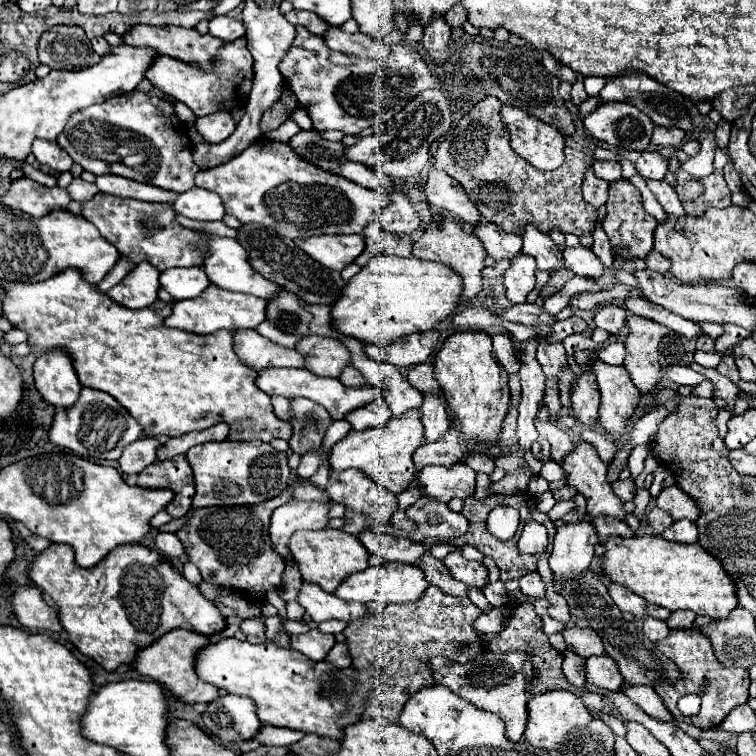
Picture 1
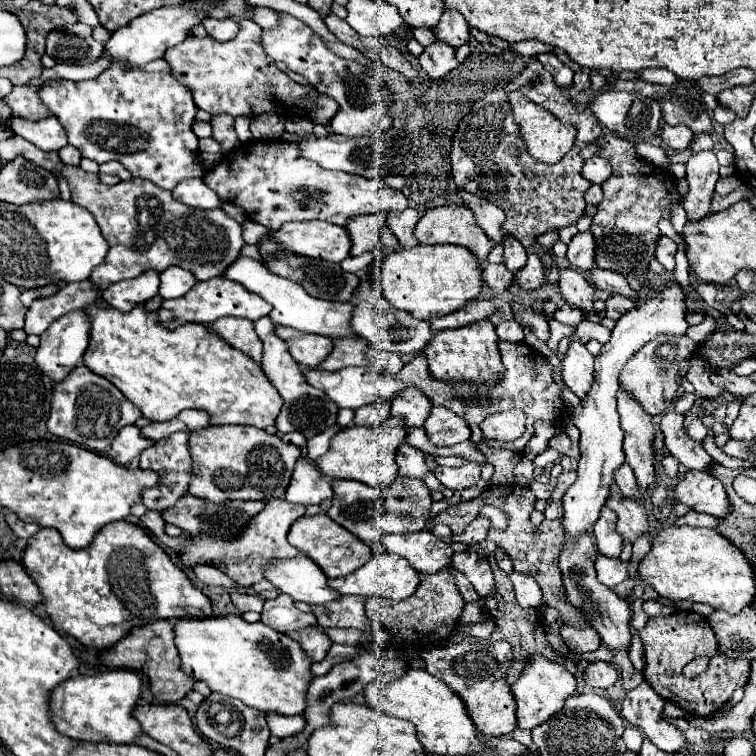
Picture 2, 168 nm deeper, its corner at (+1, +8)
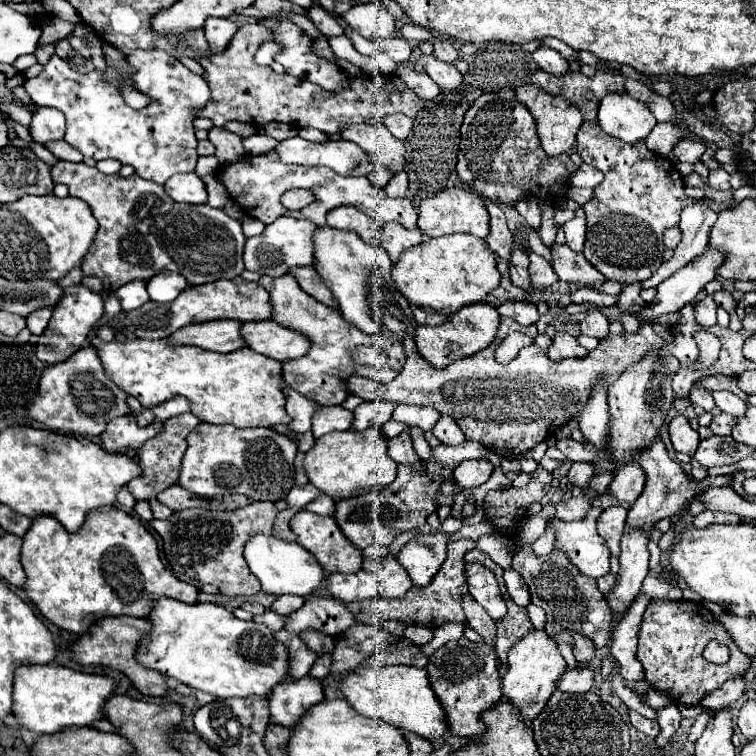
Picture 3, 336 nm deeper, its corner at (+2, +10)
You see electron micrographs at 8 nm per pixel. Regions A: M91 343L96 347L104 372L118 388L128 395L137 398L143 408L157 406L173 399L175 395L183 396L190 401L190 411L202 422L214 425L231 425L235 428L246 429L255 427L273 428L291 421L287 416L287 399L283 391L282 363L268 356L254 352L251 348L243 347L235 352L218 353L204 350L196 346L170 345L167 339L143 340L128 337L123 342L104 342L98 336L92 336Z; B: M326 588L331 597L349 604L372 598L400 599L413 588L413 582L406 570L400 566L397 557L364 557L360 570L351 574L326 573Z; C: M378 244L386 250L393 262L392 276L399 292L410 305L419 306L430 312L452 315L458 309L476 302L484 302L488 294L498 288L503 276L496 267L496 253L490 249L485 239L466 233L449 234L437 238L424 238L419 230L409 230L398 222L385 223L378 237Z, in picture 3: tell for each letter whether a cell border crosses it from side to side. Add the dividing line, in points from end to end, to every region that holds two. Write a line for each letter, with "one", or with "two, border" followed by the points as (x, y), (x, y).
A: one
B: one
C: two, border (424, 240), (407, 249), (397, 259), (395, 264)

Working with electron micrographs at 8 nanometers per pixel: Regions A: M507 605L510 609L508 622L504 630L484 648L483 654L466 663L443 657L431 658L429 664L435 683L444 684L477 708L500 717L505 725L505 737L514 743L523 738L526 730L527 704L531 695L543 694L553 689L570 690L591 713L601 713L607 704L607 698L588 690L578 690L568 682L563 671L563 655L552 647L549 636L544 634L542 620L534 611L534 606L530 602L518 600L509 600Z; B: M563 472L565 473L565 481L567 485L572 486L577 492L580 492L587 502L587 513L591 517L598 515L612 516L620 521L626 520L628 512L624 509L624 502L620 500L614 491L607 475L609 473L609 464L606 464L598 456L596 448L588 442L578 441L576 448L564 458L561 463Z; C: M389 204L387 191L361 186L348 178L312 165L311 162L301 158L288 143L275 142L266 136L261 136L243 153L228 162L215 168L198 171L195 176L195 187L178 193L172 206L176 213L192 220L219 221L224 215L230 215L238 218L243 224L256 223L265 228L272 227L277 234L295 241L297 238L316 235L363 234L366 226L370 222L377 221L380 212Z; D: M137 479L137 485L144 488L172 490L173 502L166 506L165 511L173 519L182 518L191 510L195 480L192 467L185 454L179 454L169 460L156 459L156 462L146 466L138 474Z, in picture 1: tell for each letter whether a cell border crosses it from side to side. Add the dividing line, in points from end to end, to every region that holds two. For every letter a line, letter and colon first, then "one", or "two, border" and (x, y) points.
A: two, border (486, 648), (494, 652), (520, 649), (530, 657), (532, 677), (526, 685), (530, 695)
B: one
C: two, border (195, 187), (203, 187), (213, 191), (219, 197), (225, 214)
D: one

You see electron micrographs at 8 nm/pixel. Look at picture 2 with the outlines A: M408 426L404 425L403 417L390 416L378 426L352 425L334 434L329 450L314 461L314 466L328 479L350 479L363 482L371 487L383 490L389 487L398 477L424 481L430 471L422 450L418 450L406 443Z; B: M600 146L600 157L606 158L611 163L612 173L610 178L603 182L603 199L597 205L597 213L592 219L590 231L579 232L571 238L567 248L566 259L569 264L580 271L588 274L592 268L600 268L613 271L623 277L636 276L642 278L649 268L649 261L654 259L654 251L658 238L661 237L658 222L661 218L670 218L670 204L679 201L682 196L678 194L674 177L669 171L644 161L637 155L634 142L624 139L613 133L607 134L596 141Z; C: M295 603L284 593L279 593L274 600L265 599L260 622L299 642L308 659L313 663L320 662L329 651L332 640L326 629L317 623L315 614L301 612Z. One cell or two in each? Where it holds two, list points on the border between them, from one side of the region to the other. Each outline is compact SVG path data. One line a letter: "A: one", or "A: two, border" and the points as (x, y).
A: two, border (405, 443), (396, 450), (394, 457), (398, 476)
B: two, border (590, 231), (595, 244), (594, 264), (596, 266)
C: two, border (316, 623), (292, 629), (285, 633)

